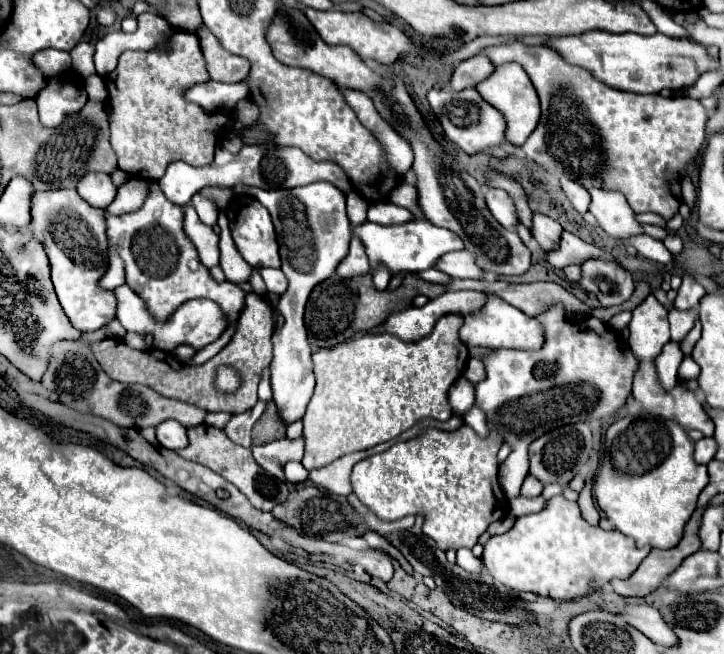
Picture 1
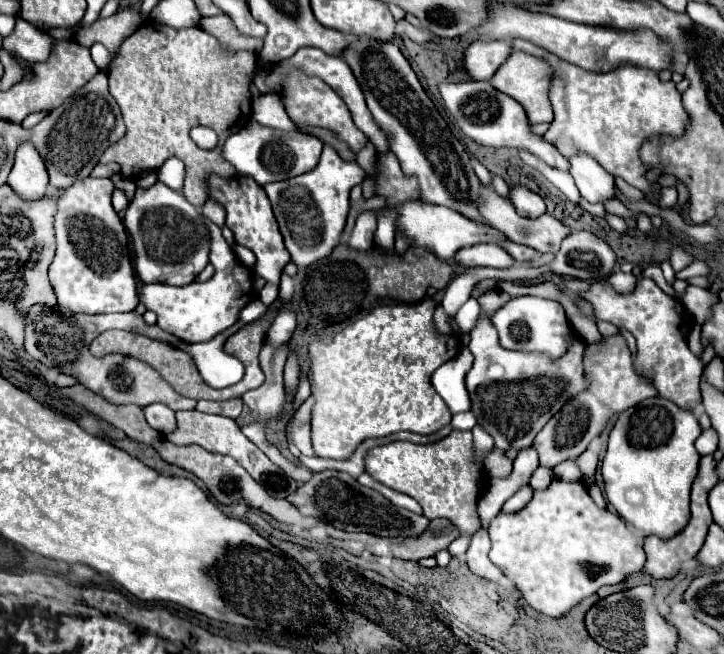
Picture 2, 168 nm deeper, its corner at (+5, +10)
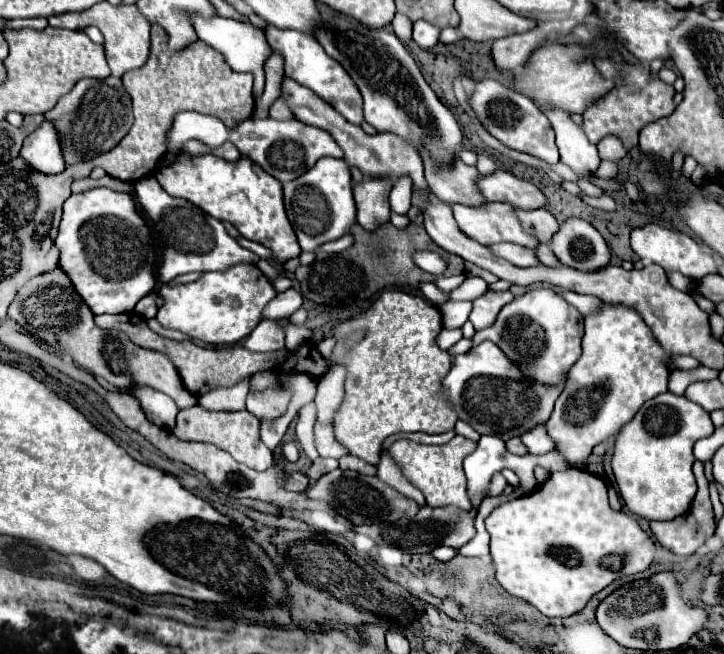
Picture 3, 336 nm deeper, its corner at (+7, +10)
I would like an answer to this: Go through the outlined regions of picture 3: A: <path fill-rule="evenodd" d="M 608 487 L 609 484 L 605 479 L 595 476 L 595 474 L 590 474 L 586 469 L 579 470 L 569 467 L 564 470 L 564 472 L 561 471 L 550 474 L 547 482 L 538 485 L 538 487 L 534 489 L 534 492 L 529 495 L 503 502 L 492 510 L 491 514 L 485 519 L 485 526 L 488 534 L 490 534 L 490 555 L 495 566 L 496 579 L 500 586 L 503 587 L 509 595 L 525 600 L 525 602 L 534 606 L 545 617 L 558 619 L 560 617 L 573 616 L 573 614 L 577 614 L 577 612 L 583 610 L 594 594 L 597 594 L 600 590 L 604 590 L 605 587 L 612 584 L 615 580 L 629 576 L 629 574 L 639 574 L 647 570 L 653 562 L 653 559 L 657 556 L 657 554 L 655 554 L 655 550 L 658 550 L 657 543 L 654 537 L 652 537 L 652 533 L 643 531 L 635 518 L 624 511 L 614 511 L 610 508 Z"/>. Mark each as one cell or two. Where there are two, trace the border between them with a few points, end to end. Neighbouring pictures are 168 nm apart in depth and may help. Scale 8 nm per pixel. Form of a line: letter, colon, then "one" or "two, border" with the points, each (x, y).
A: one

